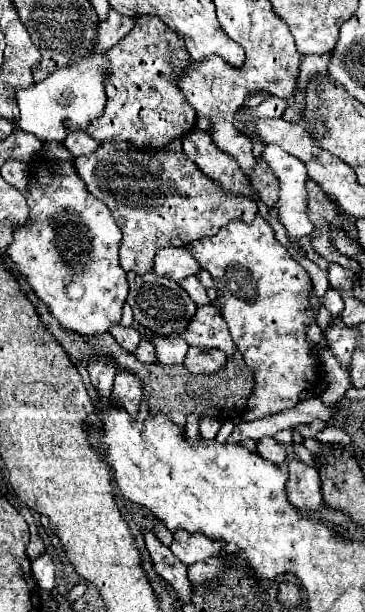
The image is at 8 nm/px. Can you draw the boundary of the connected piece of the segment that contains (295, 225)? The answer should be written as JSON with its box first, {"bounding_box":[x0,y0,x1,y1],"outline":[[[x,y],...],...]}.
{"bounding_box":[263,145,313,249],"outline":[[[265,145],[263,159],[275,171],[281,183],[281,197],[279,197],[279,221],[287,229],[287,235],[293,247],[301,249],[297,239],[309,235],[313,225],[307,217],[307,169],[305,163],[295,159],[293,155],[285,155],[285,151],[277,145]]]}

